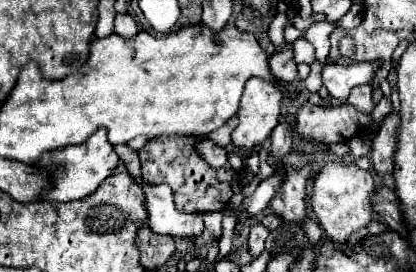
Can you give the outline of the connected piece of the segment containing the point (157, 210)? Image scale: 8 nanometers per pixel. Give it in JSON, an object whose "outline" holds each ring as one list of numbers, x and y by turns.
{"outline":[[143,185,149,227,159,235,177,235,195,239,204,231,203,214,181,213,173,203,169,185]]}

